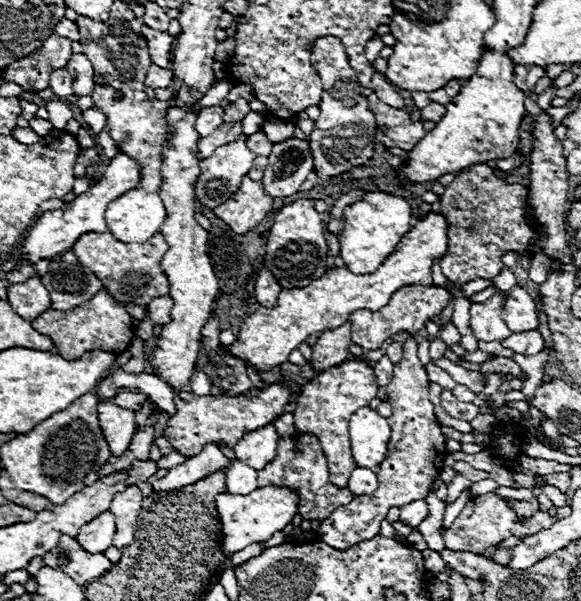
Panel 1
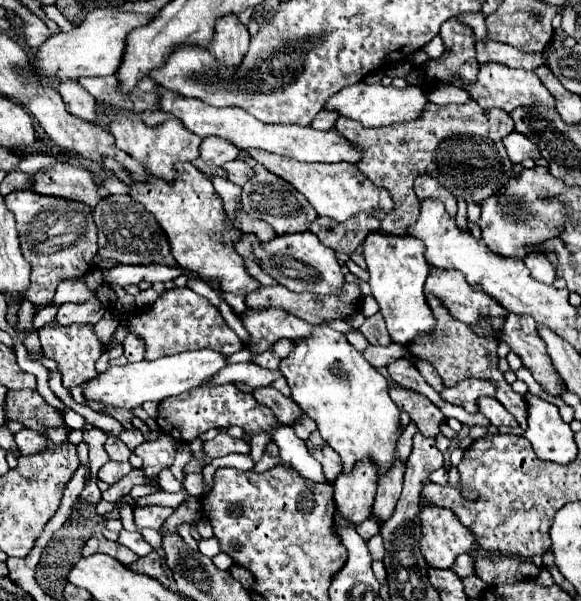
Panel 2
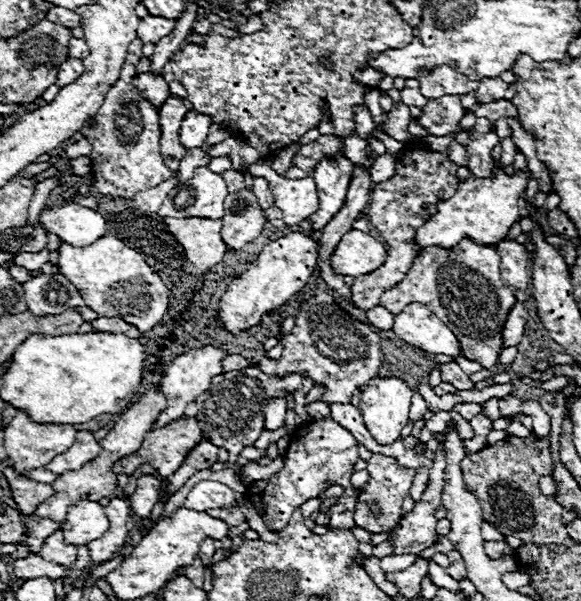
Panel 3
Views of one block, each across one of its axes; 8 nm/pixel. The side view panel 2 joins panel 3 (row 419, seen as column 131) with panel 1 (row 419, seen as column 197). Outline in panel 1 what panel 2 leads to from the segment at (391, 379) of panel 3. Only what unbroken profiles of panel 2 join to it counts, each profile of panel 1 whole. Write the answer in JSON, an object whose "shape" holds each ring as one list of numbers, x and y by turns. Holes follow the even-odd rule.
{"shape":[[364,406,350,420,352,456,358,466,374,468,386,458,386,446,392,436,392,428,386,418,376,410]]}

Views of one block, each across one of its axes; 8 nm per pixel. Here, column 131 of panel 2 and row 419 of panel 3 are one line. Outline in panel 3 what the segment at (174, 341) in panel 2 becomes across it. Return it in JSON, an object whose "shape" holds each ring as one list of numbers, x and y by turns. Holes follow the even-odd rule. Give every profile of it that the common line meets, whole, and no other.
{"shape":[[320,418,310,422,308,426,302,426,298,434,292,436,292,446,288,446,284,454,284,468,276,472,274,476,266,480,258,480,248,486,248,502,254,506,258,516,264,520,266,528,272,532,282,530,292,512,304,504,308,498,316,498,320,492,324,492,332,484,344,486,344,494,340,500,328,508,330,522,328,530,352,530,354,528,354,508,360,494,360,488,352,488,350,476,352,466,358,460,358,442,356,438,342,428,332,418]]}

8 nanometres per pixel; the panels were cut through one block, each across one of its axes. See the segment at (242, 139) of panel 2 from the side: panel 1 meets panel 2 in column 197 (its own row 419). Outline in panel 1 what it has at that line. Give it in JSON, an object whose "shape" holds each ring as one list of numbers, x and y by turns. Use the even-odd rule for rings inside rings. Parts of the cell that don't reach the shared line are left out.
{"shape":[[100,402,98,416,100,416,100,428,104,428,104,438,108,440,108,448,112,448,112,454,118,456,126,452,136,432,134,412,118,408,112,402]]}

